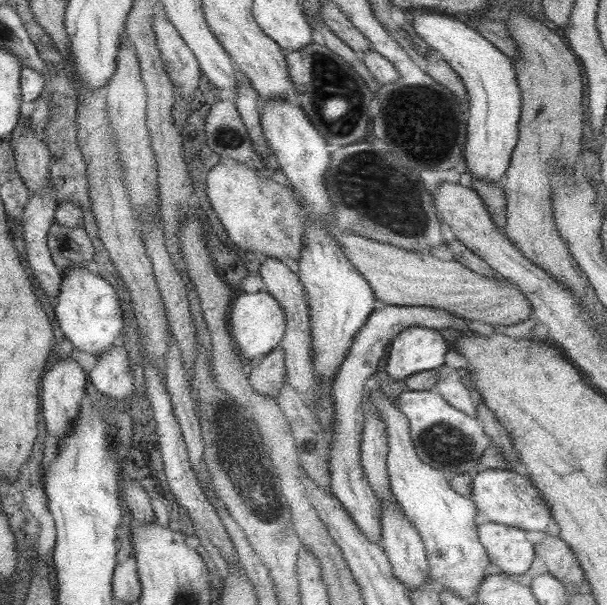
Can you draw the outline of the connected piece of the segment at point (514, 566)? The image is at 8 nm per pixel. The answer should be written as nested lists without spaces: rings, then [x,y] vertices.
[[[486,522],[486,524],[480,524],[477,527],[476,533],[478,543],[484,547],[490,564],[498,566],[502,573],[514,576],[524,574],[528,570],[535,553],[533,545],[525,538],[526,532],[524,530]]]

